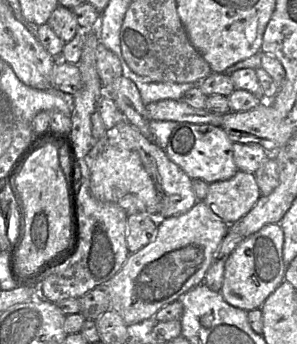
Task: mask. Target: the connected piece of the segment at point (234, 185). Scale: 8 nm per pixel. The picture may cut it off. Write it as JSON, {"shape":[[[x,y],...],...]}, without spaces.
{"shape":[[[238,170],[228,180],[211,183],[203,201],[225,223],[234,224],[250,212],[260,197],[255,174]]]}

